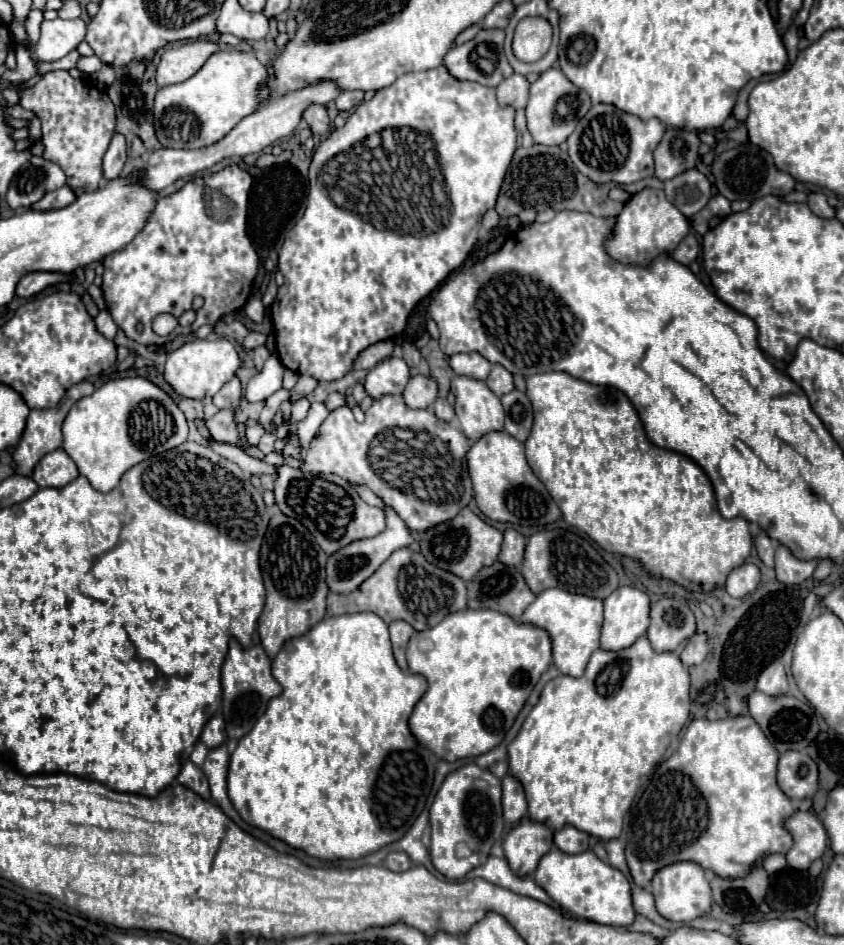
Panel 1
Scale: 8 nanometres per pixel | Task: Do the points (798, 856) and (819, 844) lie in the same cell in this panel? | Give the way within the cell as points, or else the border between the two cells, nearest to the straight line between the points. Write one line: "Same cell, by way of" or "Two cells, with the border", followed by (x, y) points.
Same cell, by way of (801, 844), (818, 843)

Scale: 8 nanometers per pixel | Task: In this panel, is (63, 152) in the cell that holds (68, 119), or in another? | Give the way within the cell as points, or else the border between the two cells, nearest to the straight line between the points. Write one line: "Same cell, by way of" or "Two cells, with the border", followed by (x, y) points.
Same cell, by way of (58, 131), (58, 152)

